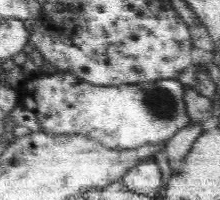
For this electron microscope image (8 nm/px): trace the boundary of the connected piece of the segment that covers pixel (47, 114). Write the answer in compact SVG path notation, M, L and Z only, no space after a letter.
M58 71L51 75L38 73L29 80L24 80L17 90L20 94L20 103L35 114L41 132L82 134L113 150L131 150L139 146L167 142L190 122L184 99L184 84L177 78L143 81L129 86L97 86L76 78L73 73Z

